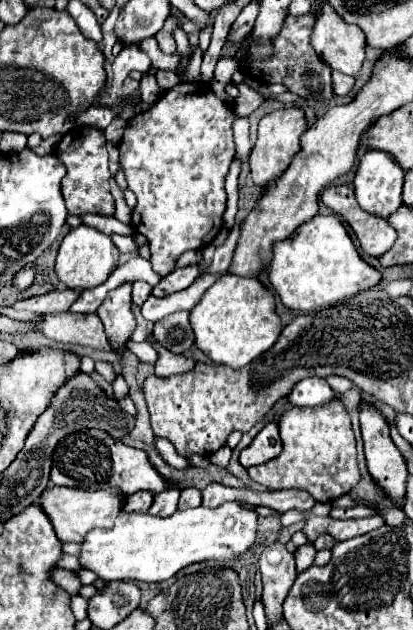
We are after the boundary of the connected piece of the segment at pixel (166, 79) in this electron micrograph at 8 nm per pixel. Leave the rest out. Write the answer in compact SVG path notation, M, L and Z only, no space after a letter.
M157 70L155 76L157 76L157 82L159 82L159 86L163 90L169 90L175 84L179 84L179 76L175 72L171 72L171 70Z

